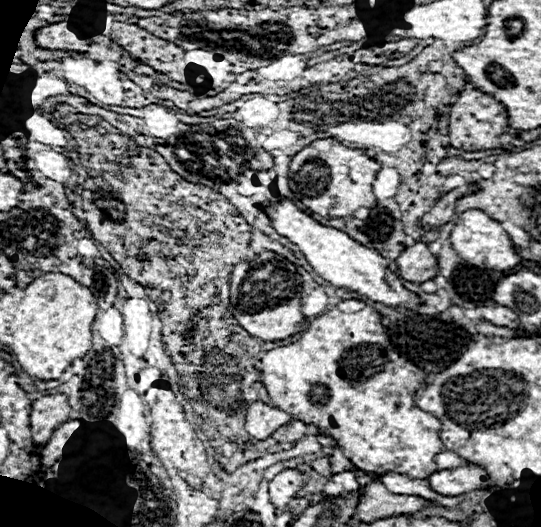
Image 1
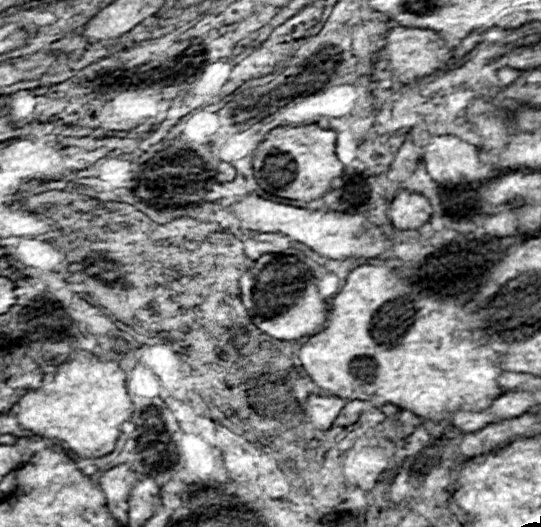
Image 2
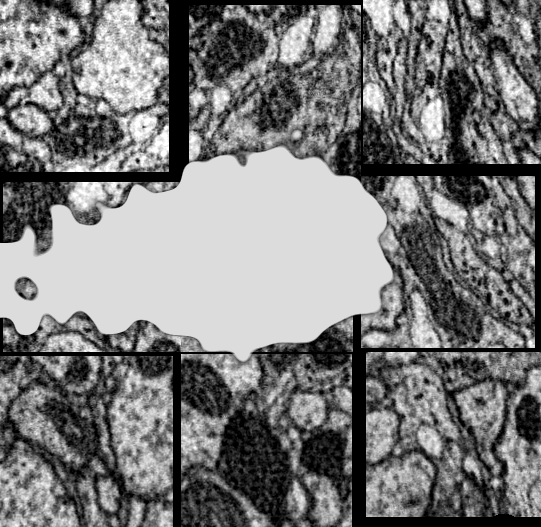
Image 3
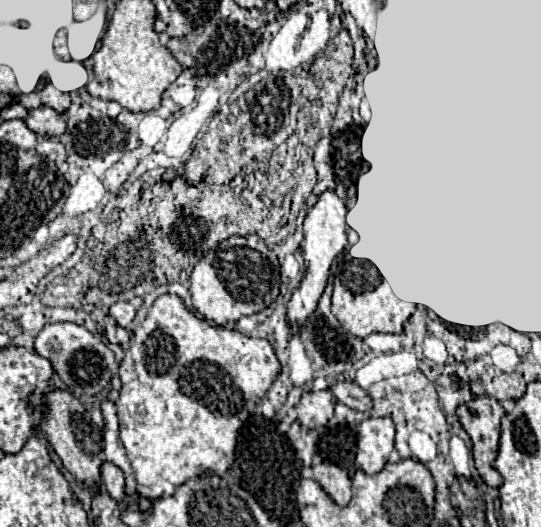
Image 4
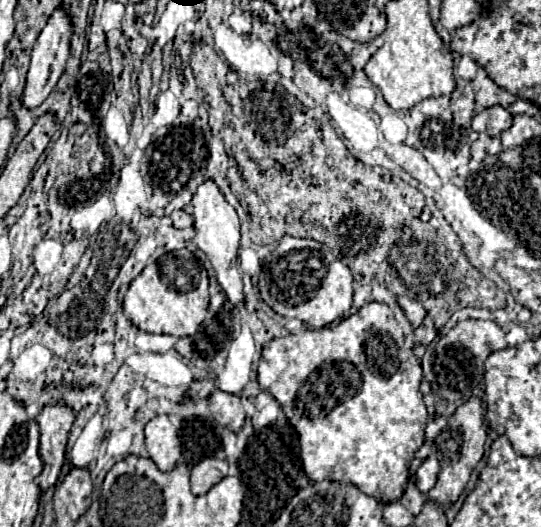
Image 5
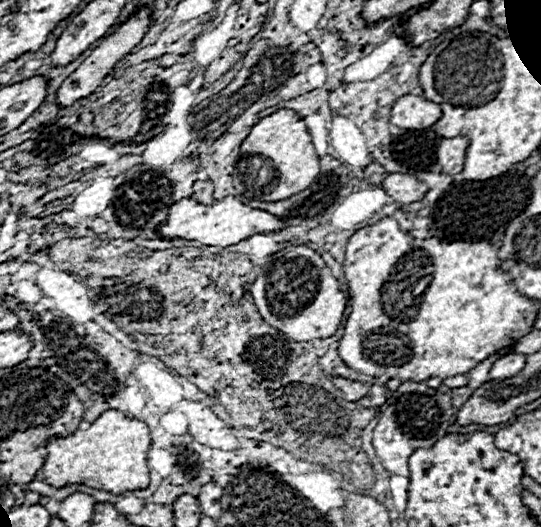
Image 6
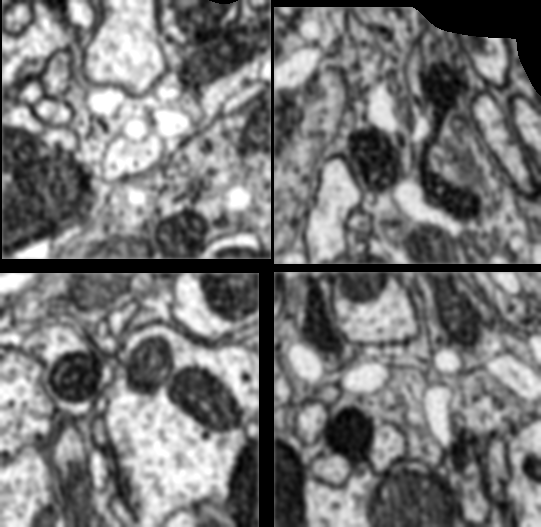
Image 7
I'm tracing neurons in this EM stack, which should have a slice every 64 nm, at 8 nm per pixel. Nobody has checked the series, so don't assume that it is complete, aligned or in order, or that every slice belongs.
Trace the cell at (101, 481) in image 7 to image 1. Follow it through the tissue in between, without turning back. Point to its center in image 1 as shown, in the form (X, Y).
(455, 482)

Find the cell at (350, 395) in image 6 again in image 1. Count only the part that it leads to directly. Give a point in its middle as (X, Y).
(261, 420)

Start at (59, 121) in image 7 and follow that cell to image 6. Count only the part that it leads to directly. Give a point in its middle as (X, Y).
(187, 510)

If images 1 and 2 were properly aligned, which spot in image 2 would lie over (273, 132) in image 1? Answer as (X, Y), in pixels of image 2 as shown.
(224, 141)

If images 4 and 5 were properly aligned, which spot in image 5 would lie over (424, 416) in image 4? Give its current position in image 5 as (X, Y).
(116, 416)

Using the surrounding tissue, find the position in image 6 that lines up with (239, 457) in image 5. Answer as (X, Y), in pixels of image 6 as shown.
(450, 185)

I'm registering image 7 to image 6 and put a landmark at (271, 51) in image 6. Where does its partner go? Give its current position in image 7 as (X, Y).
(479, 325)

